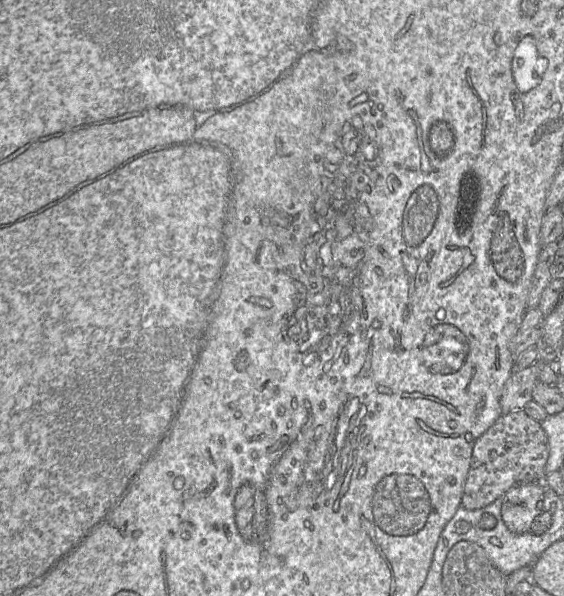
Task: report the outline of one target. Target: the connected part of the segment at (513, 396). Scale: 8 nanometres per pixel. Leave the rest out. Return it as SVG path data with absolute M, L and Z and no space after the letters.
M540 362L527 368L515 368L506 381L500 405L503 414L523 409L532 400L532 393L539 381Z

